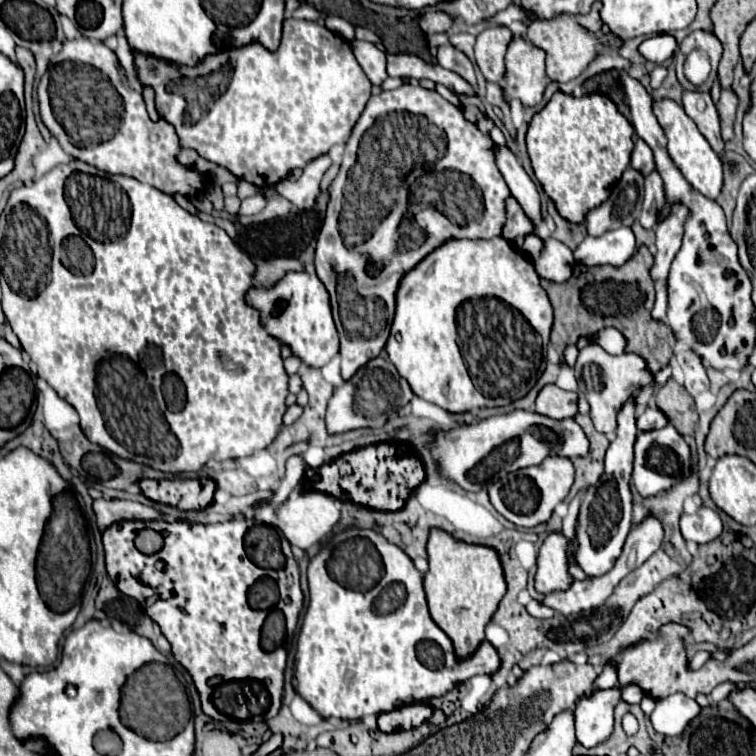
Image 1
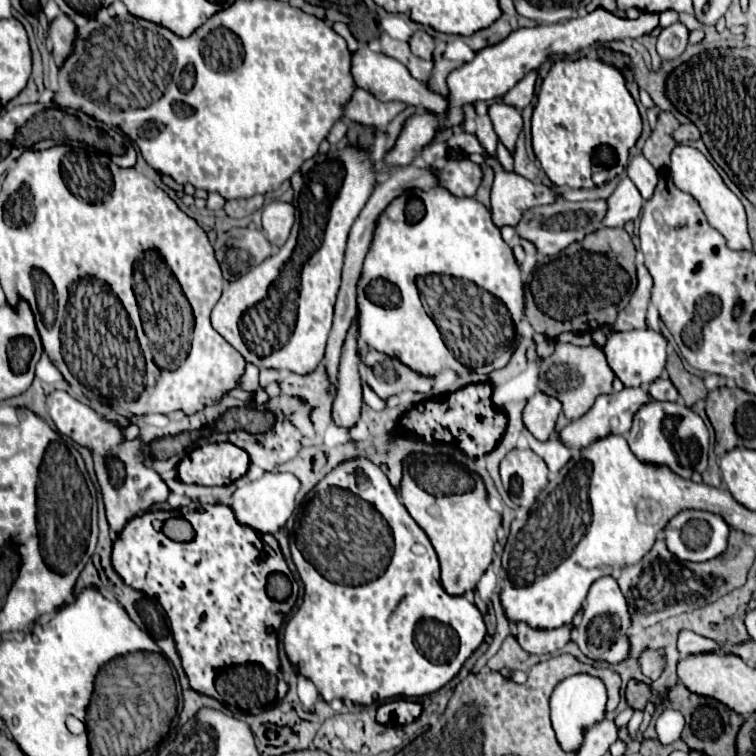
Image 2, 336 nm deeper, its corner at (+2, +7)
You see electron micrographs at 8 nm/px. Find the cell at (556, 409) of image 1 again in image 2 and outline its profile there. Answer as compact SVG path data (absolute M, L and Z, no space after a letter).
M536 392L524 408L524 424L534 438L544 442L554 434L556 418L560 412L562 404L558 398L548 396L544 392Z

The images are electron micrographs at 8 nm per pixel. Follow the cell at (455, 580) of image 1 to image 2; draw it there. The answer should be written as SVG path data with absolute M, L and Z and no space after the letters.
M406 470L400 488L400 496L404 500L406 510L416 520L416 524L426 532L438 554L440 582L450 596L462 596L476 588L480 576L492 562L496 530L500 526L500 514L488 506L486 488L482 480L474 474L468 474L468 478L474 482L470 490L454 494L436 494L424 490L418 484L418 480Z

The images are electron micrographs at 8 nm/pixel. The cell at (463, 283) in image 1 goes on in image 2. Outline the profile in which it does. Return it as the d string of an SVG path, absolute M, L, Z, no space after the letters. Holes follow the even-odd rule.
M432 188L428 192L420 192L420 198L410 200L405 214L407 198L408 194L394 200L380 216L376 234L372 238L372 248L366 254L358 282L360 338L370 348L398 358L420 376L436 378L444 370L464 374L466 368L446 348L446 344L456 348L454 340L456 336L462 336L458 302L462 302L466 296L478 298L478 292L488 290L506 304L512 320L520 322L524 318L522 270L510 246L502 240L500 230L492 224L490 212L478 200L456 198L450 192L444 192L444 188ZM420 200L424 204L420 204ZM420 216L424 218L420 220ZM434 272L454 278L442 278L442 282L424 284L420 300L416 278ZM422 302L430 316L426 314ZM440 334L444 336L446 344L442 342Z

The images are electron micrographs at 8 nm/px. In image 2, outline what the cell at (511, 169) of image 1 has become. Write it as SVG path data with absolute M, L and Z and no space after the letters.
M358 48L352 54L352 76L354 76L354 82L358 88L364 88L380 102L404 102L404 104L422 108L426 112L432 112L436 116L444 116L448 112L448 106L450 106L448 98L432 92L424 82L416 80L404 64L400 64L398 60L394 60L386 54L372 52L370 48Z

